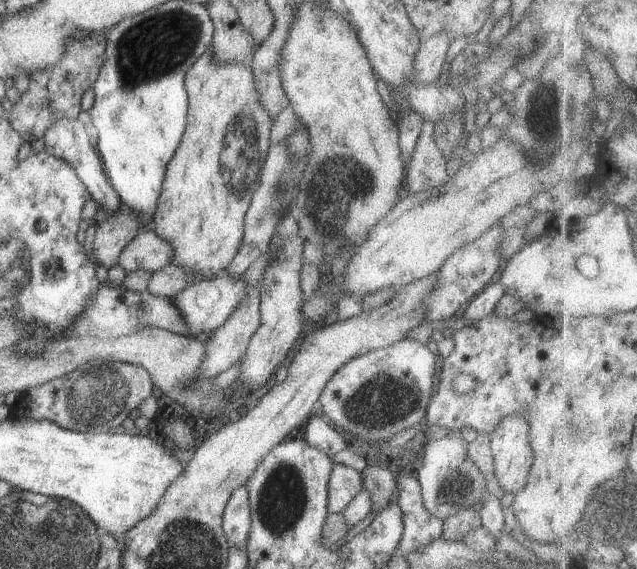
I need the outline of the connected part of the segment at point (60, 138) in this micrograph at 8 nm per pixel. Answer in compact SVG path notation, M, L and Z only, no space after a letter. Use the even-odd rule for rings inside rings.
M62 118L46 130L43 138L45 150L52 157L58 157L58 159L68 161L72 165L72 169L77 173L80 181L83 181L86 189L90 191L92 199L97 201L98 205L104 207L107 215L116 215L120 211L122 200L118 192L112 187L96 148L94 149L94 146L90 143L86 125L77 119Z

